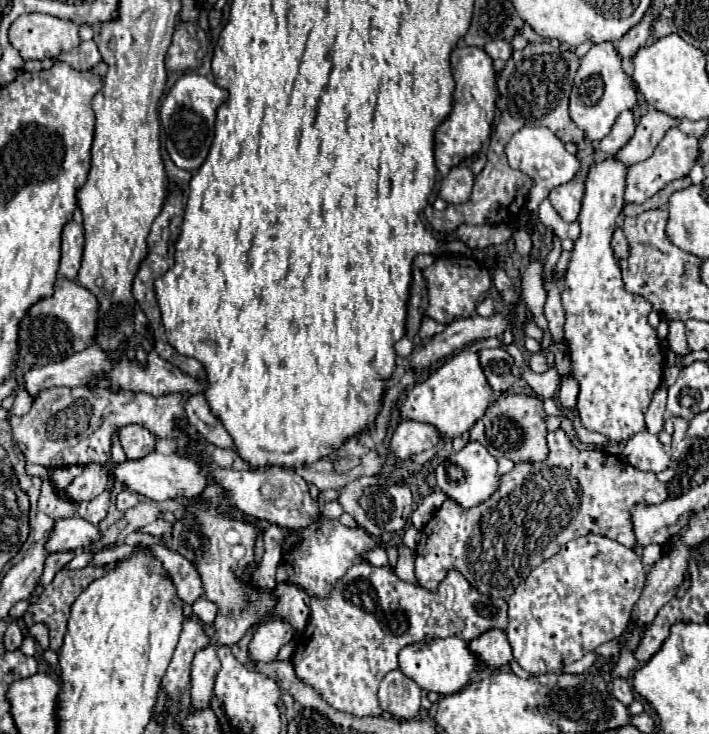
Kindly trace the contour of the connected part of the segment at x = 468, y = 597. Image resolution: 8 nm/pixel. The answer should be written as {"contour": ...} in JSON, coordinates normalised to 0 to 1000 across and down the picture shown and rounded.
{"contour":[[[509,766],[495,771],[489,782],[472,793],[464,812],[439,812],[436,850],[430,853],[416,880],[410,902],[422,924],[441,935],[470,965],[492,970],[498,975],[537,975],[540,965],[535,962],[532,940],[546,916],[563,910],[560,891],[568,880],[580,875],[594,875],[597,869],[628,869],[636,864],[647,864],[661,875],[673,869],[681,858],[693,856],[715,856],[715,820],[709,815],[695,817],[693,812],[678,809],[653,787],[650,779],[633,777],[630,785],[619,793],[616,804],[605,804],[591,796],[560,787],[554,771],[532,774],[518,766]]]}

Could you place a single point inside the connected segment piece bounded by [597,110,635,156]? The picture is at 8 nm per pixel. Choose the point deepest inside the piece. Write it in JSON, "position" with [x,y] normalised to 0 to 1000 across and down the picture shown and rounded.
{"position":[880,172]}

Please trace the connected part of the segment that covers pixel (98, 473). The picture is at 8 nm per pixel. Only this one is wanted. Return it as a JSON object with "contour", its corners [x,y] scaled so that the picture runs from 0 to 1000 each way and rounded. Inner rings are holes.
{"contour":[[[131,629],[131,632],[123,632],[117,638],[117,646],[109,649],[100,657],[100,662],[86,673],[103,684],[123,684],[123,681],[137,678],[148,668],[148,662],[151,662],[148,635]]]}

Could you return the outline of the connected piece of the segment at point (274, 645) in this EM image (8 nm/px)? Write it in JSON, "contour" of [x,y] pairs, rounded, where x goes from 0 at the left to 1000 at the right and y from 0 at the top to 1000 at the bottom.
{"contour":[[[399,845],[371,847],[354,872],[354,896],[362,902],[388,899],[394,883],[402,880],[413,869],[413,864],[416,858],[408,847]]]}

